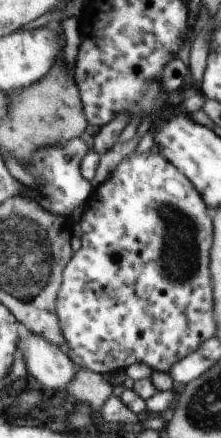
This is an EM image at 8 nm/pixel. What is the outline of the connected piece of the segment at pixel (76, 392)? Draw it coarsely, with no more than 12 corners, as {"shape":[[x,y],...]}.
{"shape":[[77,369],[66,392],[94,415],[111,395],[106,375]]}

